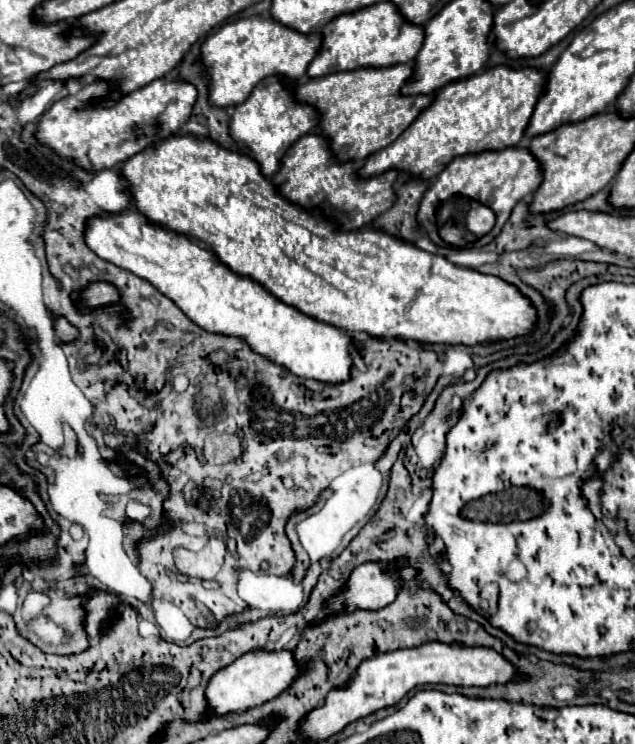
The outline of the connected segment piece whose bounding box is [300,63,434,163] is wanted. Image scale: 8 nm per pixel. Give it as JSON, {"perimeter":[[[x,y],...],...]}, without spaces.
{"perimeter":[[[398,63],[398,65],[390,65],[390,67],[360,67],[354,71],[338,71],[338,73],[330,73],[326,77],[320,79],[310,79],[306,83],[300,85],[300,97],[304,97],[304,101],[312,101],[312,105],[316,105],[316,109],[320,109],[322,113],[322,121],[320,121],[320,131],[330,137],[330,145],[336,153],[336,157],[340,157],[340,161],[356,161],[362,163],[364,159],[368,159],[372,153],[388,147],[392,141],[396,141],[408,127],[410,123],[434,101],[434,95],[402,95],[400,89],[404,85],[408,85],[410,77],[414,73],[414,65],[412,63]]]}

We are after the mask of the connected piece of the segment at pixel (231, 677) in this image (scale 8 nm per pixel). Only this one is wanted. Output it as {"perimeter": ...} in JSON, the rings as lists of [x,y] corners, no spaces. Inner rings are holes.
{"perimeter":[[[250,651],[210,677],[204,691],[208,707],[202,719],[208,721],[212,717],[226,717],[230,713],[244,713],[252,707],[258,707],[280,695],[296,679],[296,673],[296,663],[288,651]]]}

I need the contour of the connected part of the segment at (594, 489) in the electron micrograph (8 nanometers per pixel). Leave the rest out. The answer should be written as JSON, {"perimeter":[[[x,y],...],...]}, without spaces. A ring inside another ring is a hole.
{"perimeter":[[[587,479],[582,482],[581,494],[587,501],[588,507],[595,507],[595,514],[600,514],[601,509],[601,479]]]}

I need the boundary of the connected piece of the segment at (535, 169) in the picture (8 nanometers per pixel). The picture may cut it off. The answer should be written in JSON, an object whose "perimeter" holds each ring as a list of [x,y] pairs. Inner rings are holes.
{"perimeter":[[[510,147],[510,149],[502,149],[502,151],[482,151],[482,153],[462,155],[458,161],[452,161],[450,165],[446,165],[446,169],[426,189],[422,203],[420,203],[420,211],[418,211],[418,223],[428,231],[428,235],[432,237],[434,243],[442,245],[442,239],[436,229],[436,203],[440,203],[440,199],[460,193],[460,195],[480,201],[482,205],[490,207],[496,213],[498,219],[496,219],[494,231],[490,231],[490,235],[486,235],[486,237],[482,237],[482,241],[478,241],[478,245],[486,245],[500,233],[500,229],[506,223],[506,219],[510,217],[514,205],[520,199],[524,199],[526,195],[530,195],[532,191],[536,191],[540,187],[542,179],[544,179],[542,165],[532,155],[532,151],[526,147]]]}

